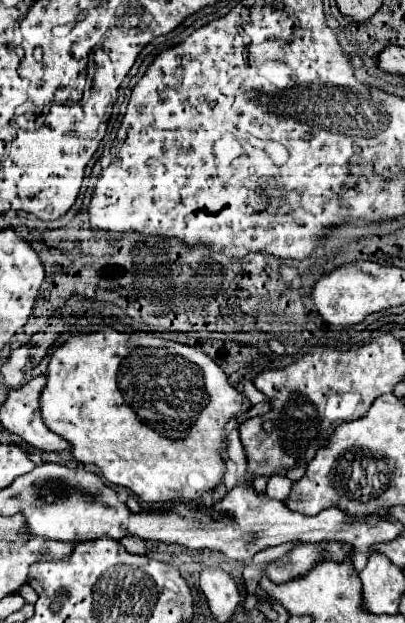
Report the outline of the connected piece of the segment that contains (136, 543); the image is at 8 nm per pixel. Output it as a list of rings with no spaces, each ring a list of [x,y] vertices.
[[[125,536],[125,538],[121,538],[119,540],[123,546],[125,546],[125,550],[129,552],[129,554],[145,554],[145,540],[141,540],[141,538],[137,538],[137,536]]]

